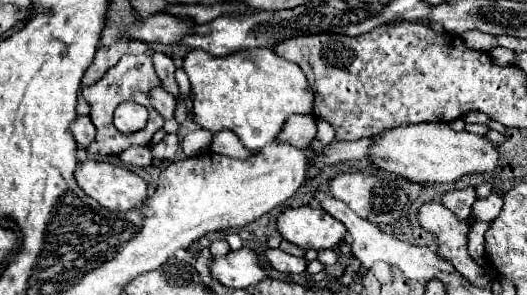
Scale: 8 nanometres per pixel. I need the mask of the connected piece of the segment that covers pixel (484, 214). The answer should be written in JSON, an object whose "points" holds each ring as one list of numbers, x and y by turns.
{"points":[[491,193,489,197,479,197,475,199,473,207,471,207,471,217,477,221,495,221,499,217,503,209,503,199,495,193]]}

